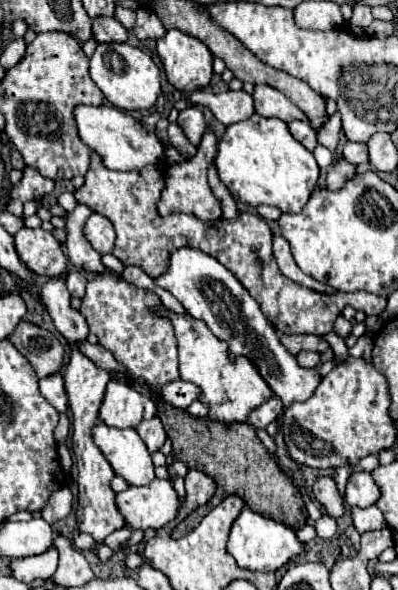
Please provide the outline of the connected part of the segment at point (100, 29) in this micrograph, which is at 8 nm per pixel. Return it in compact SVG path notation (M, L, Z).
M96 17L92 21L92 35L98 43L114 43L128 39L128 31L114 17Z

